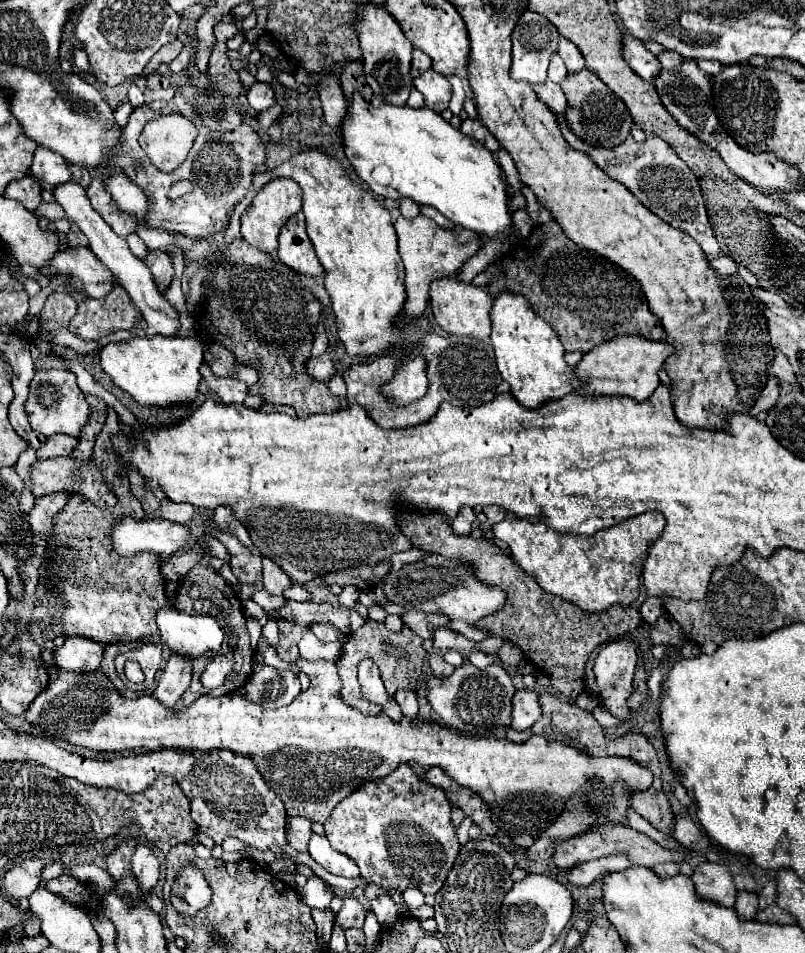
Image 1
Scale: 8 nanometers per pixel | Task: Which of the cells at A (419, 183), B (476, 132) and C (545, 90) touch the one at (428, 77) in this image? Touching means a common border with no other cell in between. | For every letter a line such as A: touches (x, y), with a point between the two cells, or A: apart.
A: touches (432, 109)
B: apart
C: apart

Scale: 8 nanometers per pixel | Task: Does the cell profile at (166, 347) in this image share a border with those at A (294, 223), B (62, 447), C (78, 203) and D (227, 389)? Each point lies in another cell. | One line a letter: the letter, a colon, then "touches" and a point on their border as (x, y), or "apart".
A: apart
B: apart
C: touches (162, 335)
D: touches (199, 370)

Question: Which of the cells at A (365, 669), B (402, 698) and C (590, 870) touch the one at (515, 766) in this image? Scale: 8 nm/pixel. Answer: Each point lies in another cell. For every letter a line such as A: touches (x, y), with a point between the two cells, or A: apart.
A: touches (392, 719)
B: touches (411, 718)
C: apart

